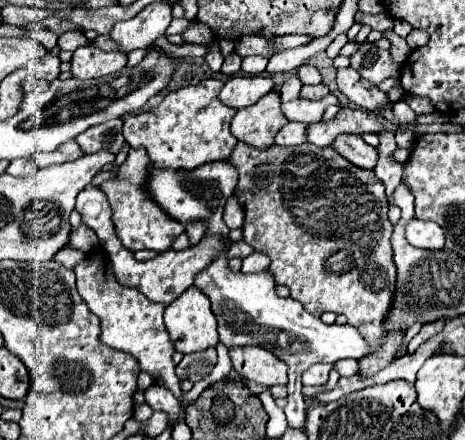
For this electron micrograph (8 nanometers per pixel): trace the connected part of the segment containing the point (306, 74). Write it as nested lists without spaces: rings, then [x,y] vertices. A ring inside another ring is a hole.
[[[302,64],[298,68],[298,78],[300,78],[302,84],[318,84],[318,82],[322,82],[320,72],[314,66],[310,66],[310,64]]]

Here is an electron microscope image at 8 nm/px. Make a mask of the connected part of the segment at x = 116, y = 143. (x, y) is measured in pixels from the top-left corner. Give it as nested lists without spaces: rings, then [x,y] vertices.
[[[116,118],[106,124],[98,124],[94,128],[88,128],[86,132],[82,132],[82,136],[76,136],[76,142],[80,144],[80,148],[86,154],[94,154],[100,150],[108,150],[108,152],[118,154],[124,144],[122,120]]]

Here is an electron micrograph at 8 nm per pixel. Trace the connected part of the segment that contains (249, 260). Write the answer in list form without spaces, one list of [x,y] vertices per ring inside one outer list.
[[[254,252],[254,254],[250,254],[250,256],[244,258],[244,262],[242,262],[242,272],[246,272],[246,274],[262,272],[262,270],[268,268],[268,264],[270,264],[268,256],[264,256],[264,254],[260,254],[260,252]]]

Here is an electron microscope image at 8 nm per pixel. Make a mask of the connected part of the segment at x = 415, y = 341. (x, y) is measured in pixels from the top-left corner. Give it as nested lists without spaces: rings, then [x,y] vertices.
[[[436,320],[436,322],[432,322],[432,324],[422,326],[422,330],[410,340],[410,344],[408,344],[408,352],[410,352],[410,354],[416,352],[416,348],[418,348],[422,342],[426,342],[430,336],[438,334],[442,328],[444,328],[444,322],[442,322],[442,320]]]

